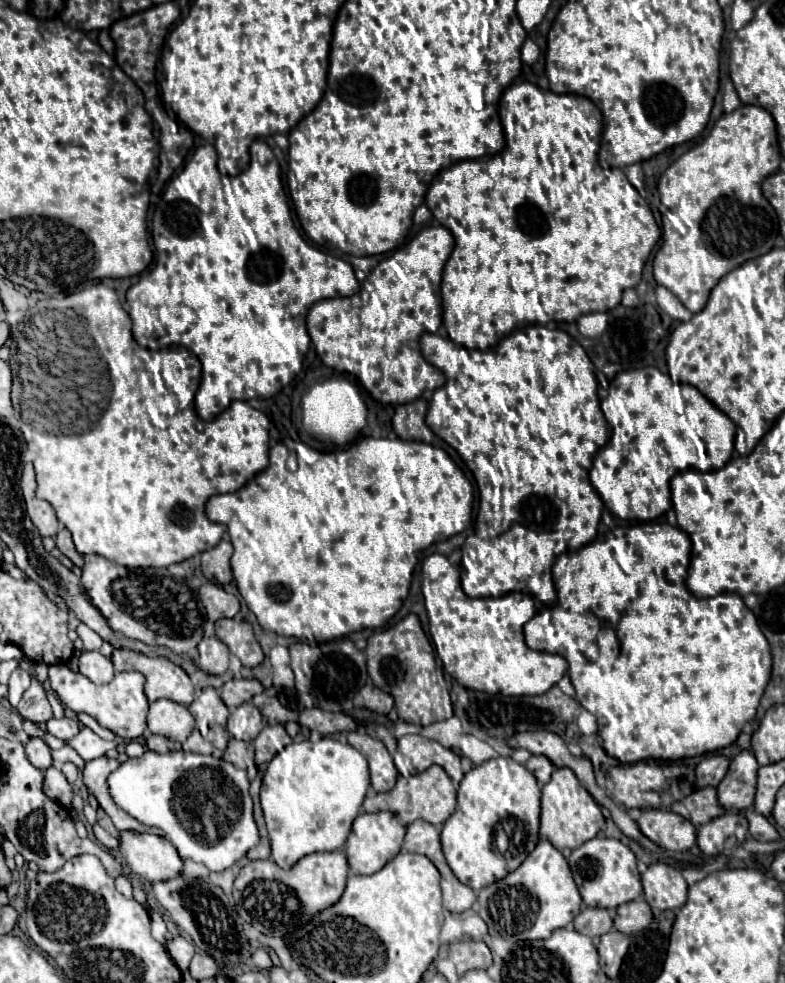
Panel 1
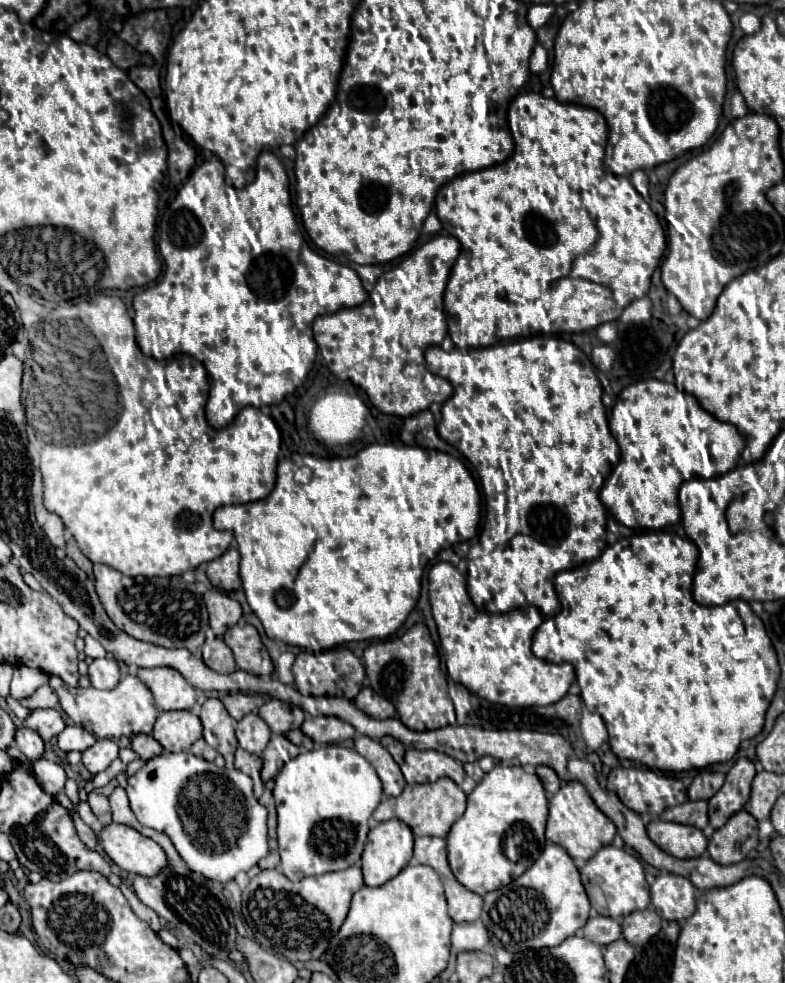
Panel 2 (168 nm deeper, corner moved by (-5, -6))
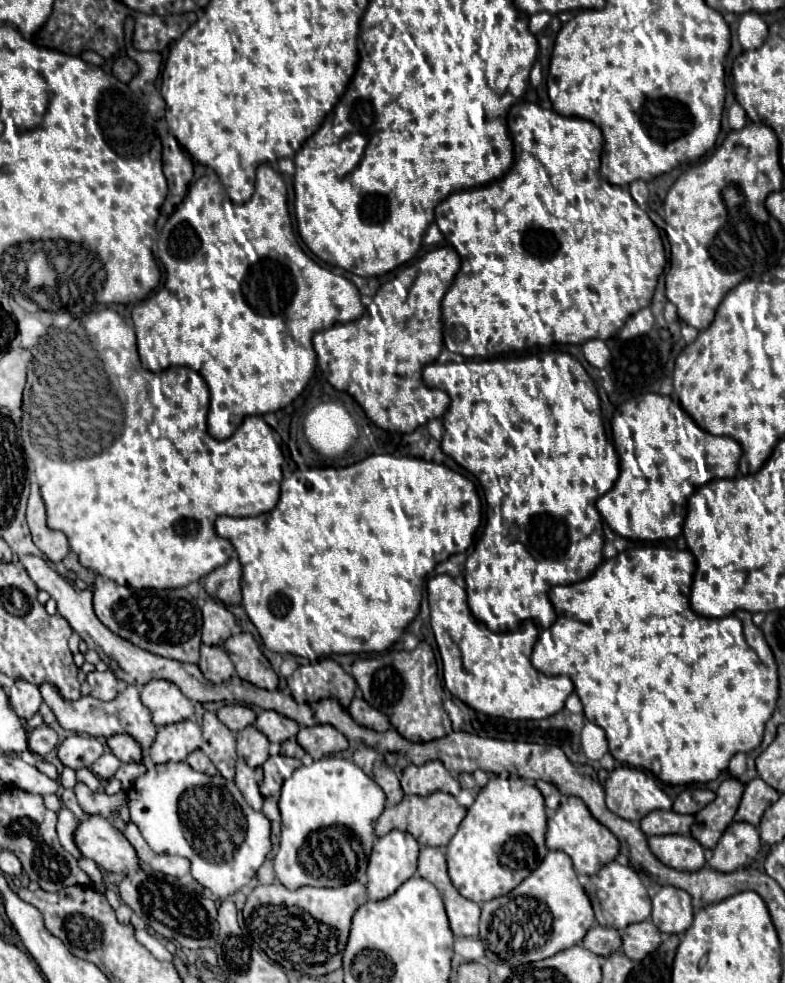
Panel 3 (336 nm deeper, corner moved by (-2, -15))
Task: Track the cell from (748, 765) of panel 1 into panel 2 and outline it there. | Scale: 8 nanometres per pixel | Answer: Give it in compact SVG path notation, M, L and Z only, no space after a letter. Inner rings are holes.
M739 758L729 770L723 788L709 800L709 824L715 830L723 826L735 812L745 808L755 774L755 764L749 758Z

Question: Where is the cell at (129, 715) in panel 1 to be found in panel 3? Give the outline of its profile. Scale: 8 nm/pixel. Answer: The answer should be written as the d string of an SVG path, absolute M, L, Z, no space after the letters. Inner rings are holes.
M42 683L38 685L44 701L48 707L54 711L58 723L62 729L72 731L72 733L88 733L92 737L112 737L116 733L126 733L132 735L142 749L148 749L154 739L156 739L156 725L152 723L152 713L142 705L138 687L128 685L116 699L112 701L100 701L96 697L80 697L78 701L66 701L62 695L56 691L52 683Z

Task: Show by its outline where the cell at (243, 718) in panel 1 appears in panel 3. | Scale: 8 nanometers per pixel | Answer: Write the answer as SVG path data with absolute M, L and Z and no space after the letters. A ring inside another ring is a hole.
M246 727L246 729L242 729L240 733L238 733L238 757L242 757L242 759L246 759L246 763L250 765L250 767L258 767L258 765L262 765L266 759L268 759L268 739L266 739L266 735L264 733L260 733L256 727Z

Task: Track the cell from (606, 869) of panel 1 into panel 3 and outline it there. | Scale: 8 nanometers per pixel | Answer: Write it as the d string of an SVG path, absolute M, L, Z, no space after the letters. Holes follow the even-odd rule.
M616 861L604 865L600 869L600 873L590 877L590 883L596 887L596 897L600 901L602 907L602 915L606 919L606 925L616 927L616 929L626 929L632 923L640 923L646 921L650 917L652 911L652 903L648 897L646 887L642 885L638 873L632 867L624 867Z

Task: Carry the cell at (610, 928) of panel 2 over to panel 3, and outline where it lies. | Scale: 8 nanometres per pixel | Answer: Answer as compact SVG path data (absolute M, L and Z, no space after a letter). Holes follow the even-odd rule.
M594 925L584 937L584 947L596 955L608 957L610 953L614 953L622 947L622 939L614 927Z

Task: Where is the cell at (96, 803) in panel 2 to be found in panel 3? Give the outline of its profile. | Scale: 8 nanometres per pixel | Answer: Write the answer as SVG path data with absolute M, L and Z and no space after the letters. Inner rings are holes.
M76 783L74 793L76 793L76 799L78 799L78 805L88 815L98 813L98 815L110 819L112 817L112 811L114 811L114 805L126 805L126 797L124 795L92 793L84 783Z

